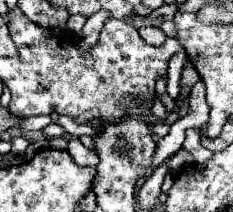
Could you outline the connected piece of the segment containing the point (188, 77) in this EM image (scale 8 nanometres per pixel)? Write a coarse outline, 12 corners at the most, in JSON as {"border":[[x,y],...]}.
{"border":[[190,63],[184,65],[182,85],[192,87],[200,81],[196,69]]}

